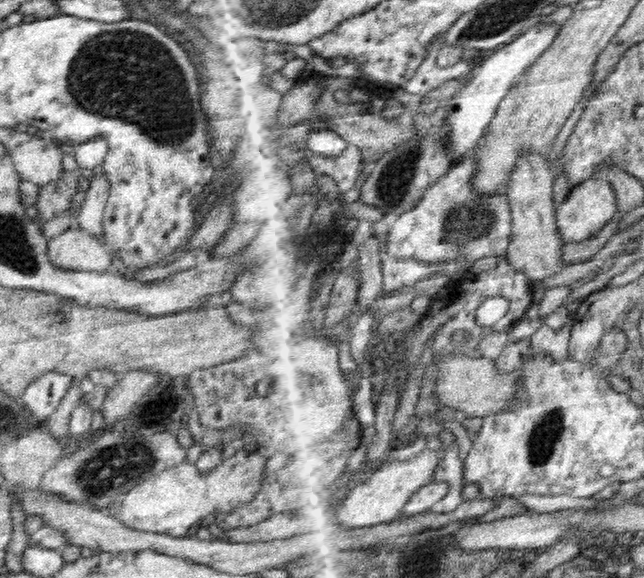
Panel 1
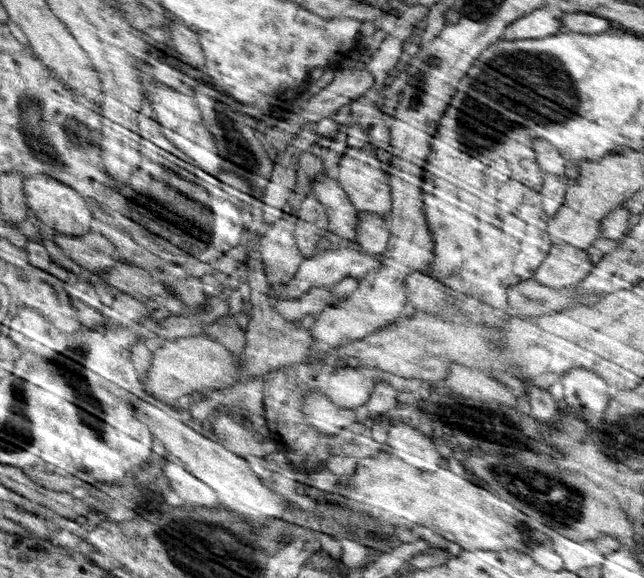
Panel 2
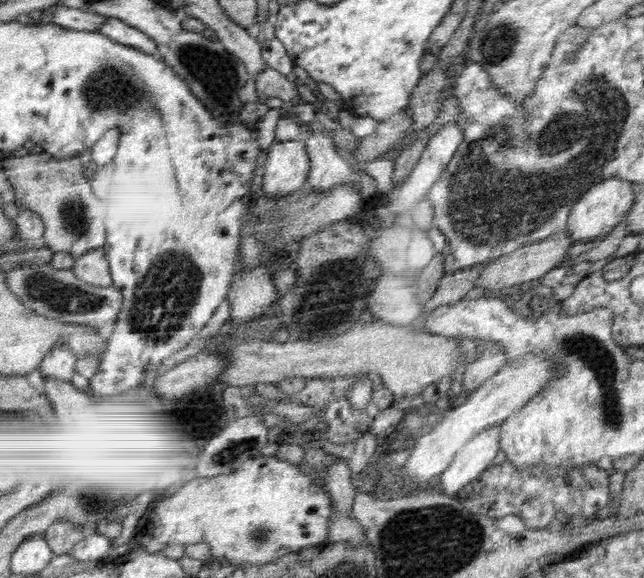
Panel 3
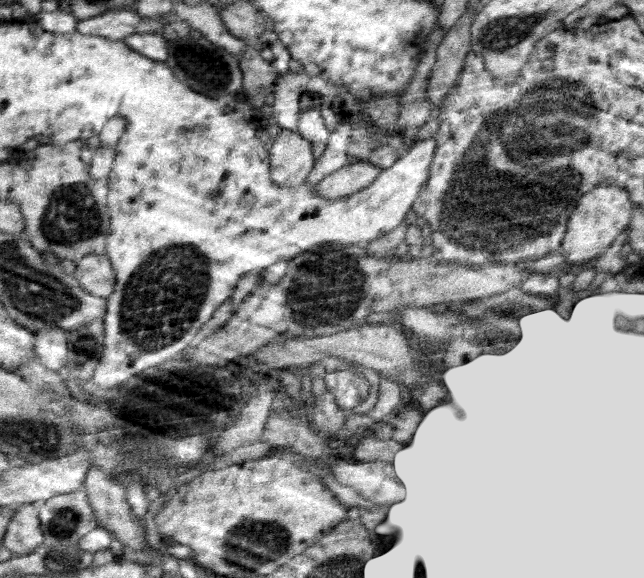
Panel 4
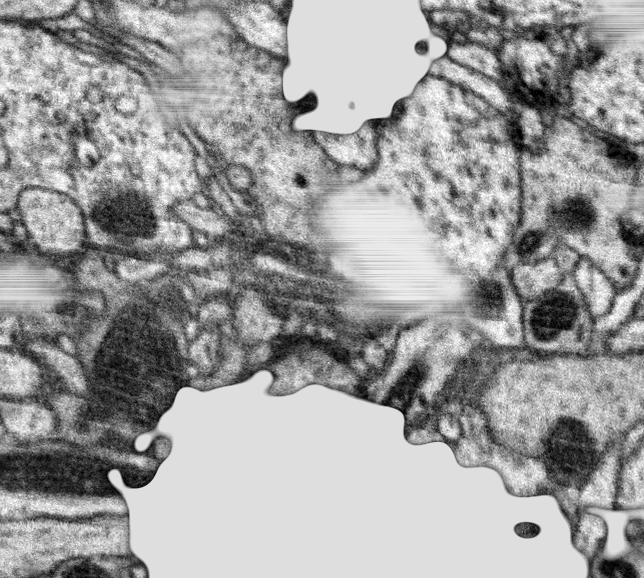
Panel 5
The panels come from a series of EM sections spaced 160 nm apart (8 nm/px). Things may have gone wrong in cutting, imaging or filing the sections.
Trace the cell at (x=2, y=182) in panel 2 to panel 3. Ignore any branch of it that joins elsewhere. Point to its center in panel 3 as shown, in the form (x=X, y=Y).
(x=642, y=217)

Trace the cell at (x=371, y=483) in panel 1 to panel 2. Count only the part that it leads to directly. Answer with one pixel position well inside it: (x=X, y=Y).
(x=210, y=461)

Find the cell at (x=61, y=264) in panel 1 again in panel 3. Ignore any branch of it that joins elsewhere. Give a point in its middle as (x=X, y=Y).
(x=90, y=268)

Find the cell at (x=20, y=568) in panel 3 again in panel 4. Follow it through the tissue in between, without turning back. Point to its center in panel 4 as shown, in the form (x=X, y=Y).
(x=23, y=535)

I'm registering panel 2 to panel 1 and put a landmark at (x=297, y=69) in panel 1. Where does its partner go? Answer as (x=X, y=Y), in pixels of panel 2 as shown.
(x=350, y=60)

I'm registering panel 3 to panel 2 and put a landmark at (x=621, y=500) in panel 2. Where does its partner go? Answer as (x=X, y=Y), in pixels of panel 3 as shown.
(x=33, y=497)

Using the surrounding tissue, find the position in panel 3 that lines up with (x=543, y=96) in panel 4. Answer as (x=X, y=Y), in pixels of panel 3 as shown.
(x=554, y=91)

